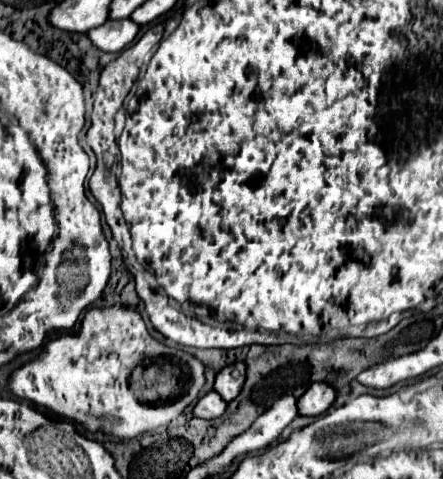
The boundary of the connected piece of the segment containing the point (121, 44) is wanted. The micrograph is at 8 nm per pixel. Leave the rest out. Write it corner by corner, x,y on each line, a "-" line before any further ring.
107,20
103,26
97,26
87,32
87,38
95,48
103,52
121,52
129,46
139,32
139,26
133,20

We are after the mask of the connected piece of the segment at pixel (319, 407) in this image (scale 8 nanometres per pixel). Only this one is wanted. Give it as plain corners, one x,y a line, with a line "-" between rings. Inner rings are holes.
317,382
311,384
311,388
297,400
297,408
299,408
299,416
319,416
323,414
331,404
329,400
335,400
337,392
325,384
325,382

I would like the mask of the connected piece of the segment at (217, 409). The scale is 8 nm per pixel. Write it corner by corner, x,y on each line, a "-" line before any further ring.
207,392
193,408
193,414
197,418
219,418
225,412
227,404
221,400
217,392

